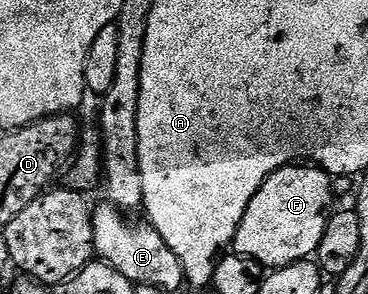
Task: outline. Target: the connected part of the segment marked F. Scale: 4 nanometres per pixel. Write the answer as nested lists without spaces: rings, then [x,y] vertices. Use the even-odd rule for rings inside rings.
[[[293,164],[274,172],[262,184],[262,188],[258,188],[254,200],[250,200],[246,208],[246,216],[242,216],[242,224],[238,228],[234,243],[235,253],[258,260],[266,268],[283,267],[311,259],[322,244],[322,236],[326,232],[330,217],[328,205],[332,202],[332,182],[333,175],[315,164]]]

